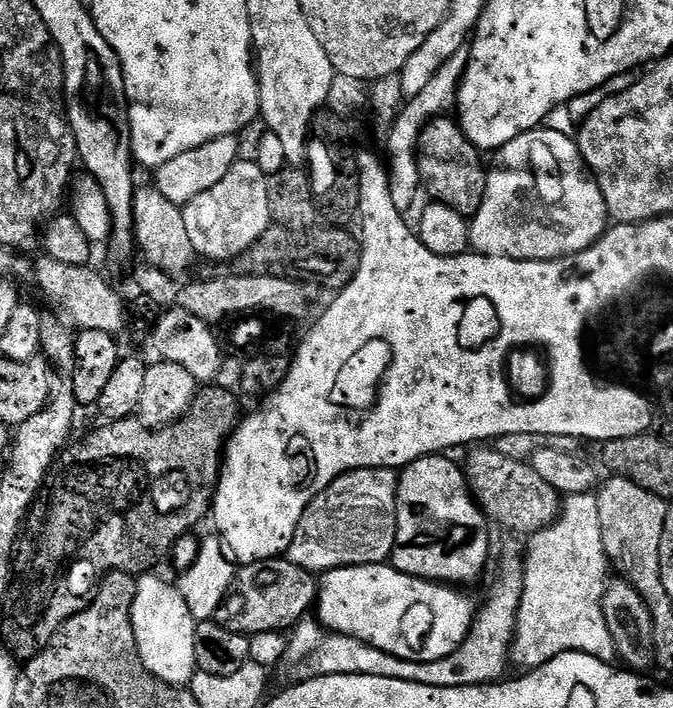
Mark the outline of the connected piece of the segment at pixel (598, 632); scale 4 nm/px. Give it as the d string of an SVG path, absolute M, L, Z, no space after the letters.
M583 492L577 496L569 496L563 501L560 509L560 516L556 523L551 524L548 528L544 528L541 532L531 533L528 544L528 552L526 548L526 557L524 559L524 589L522 590L522 602L518 610L518 622L516 623L516 637L512 639L512 650L510 660L513 665L521 664L521 669L531 670L533 668L541 668L546 662L550 662L554 658L558 658L558 654L566 654L567 652L581 652L582 654L590 654L599 660L607 660L609 662L617 659L616 643L610 634L610 626L606 624L604 617L604 594L608 590L610 583L610 565L608 563L608 555L604 553L602 546L602 525L598 519L598 502L596 496L592 492Z

